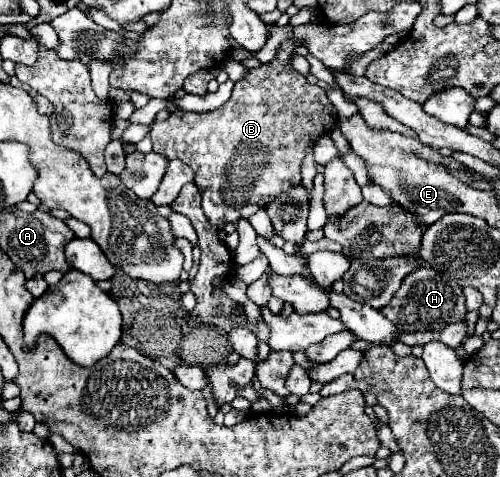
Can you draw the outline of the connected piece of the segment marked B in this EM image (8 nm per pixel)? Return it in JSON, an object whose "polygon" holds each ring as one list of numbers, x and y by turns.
{"polygon":[[283,41,271,63,251,69,243,81,235,83,231,99,221,109,201,115,175,113,177,135,183,141,169,147,185,147,185,151,165,157,181,159,195,171,195,185,203,195,203,211,217,229,225,223,247,219,289,189,291,183,299,183,305,151,337,123,335,107,325,91,309,85,293,69,293,45,305,45,305,41]]}

